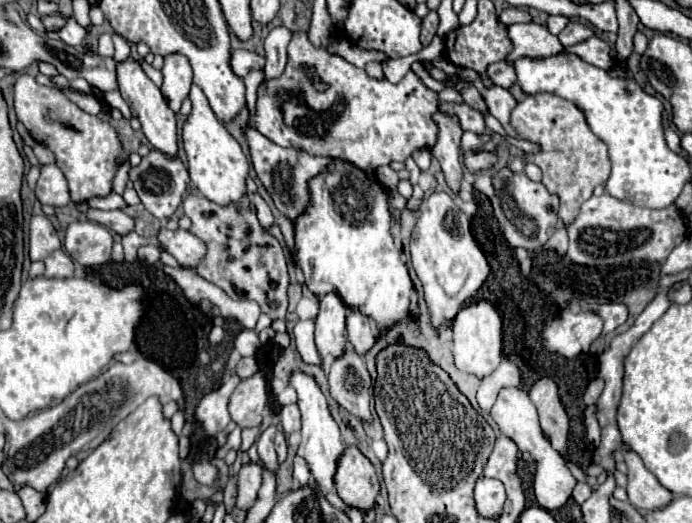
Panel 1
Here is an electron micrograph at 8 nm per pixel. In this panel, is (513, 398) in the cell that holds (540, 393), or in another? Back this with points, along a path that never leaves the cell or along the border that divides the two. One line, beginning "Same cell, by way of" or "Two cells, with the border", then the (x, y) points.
Two cells, with the border (528, 392), (530, 401), (533, 401), (536, 406), (544, 435), (550, 440), (552, 447), (556, 451), (564, 453)

